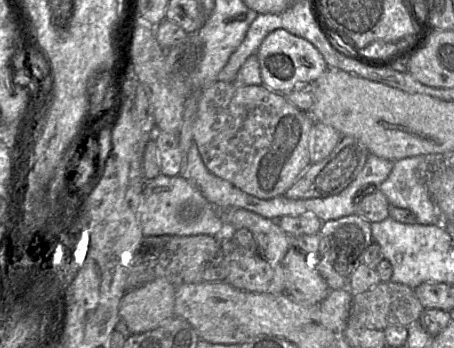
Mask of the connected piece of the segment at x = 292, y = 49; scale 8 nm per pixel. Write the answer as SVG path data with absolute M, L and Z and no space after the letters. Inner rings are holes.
M284 29L269 33L258 48L256 56L262 84L278 93L288 93L298 82L312 83L328 69L322 54L312 43Z

